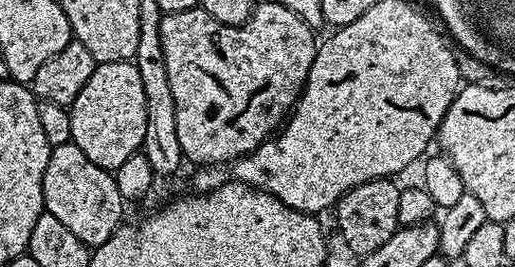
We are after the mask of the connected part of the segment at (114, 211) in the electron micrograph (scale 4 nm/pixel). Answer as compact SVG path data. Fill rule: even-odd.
M69 142L59 147L51 147L48 169L44 169L42 192L44 193L42 205L45 214L56 217L56 221L61 221L71 233L76 233L76 237L80 237L80 241L84 241L91 249L104 245L104 241L108 241L108 237L112 237L112 233L123 222L124 200L120 197L120 189L116 189L113 174L105 171L100 165L88 161L88 157L84 157L82 150L74 143Z

